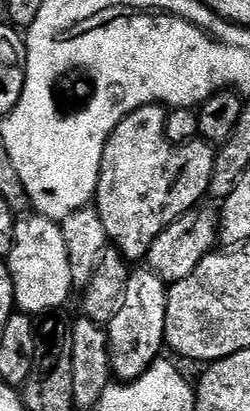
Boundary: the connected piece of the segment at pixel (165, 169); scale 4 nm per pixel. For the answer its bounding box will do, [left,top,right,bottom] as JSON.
[95,104,213,264]

